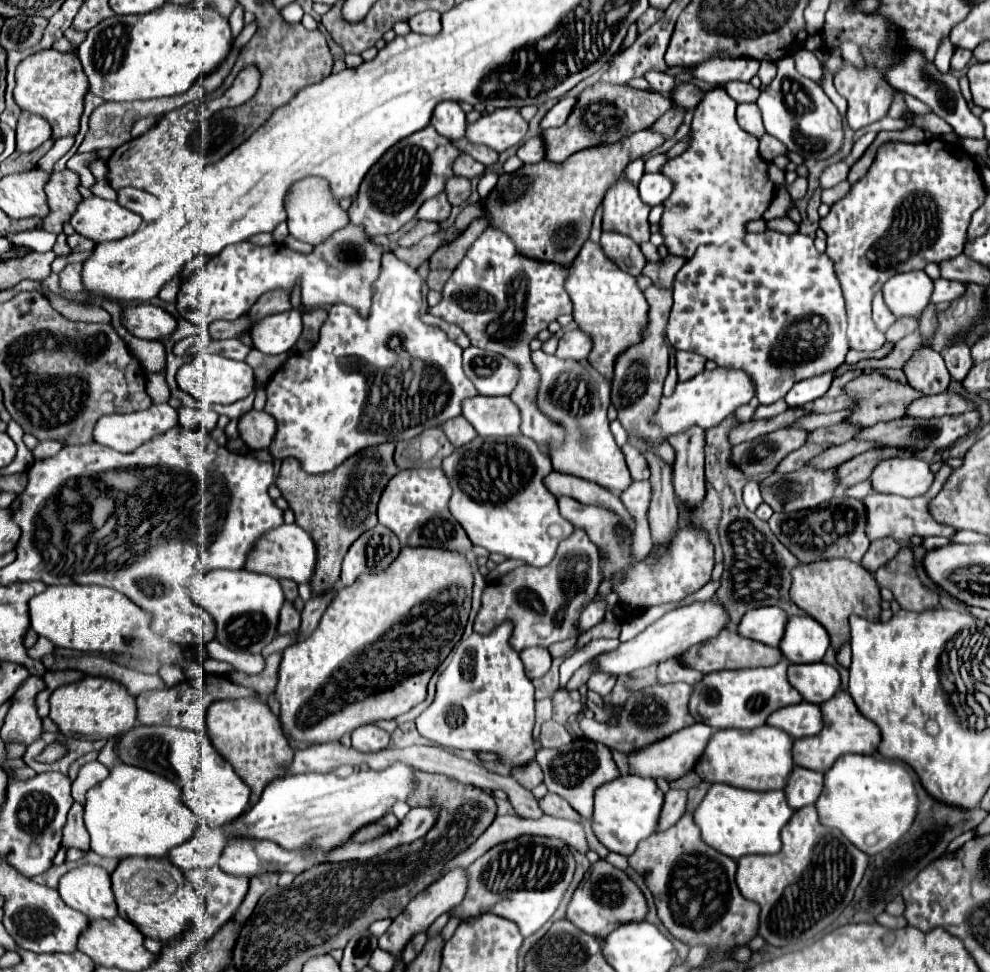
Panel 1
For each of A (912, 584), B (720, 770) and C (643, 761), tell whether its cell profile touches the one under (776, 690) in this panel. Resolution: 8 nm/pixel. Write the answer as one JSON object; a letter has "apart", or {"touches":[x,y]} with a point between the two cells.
{"A":"apart","B":{"touches":[740,729]},"C":{"touches":[706,724]}}

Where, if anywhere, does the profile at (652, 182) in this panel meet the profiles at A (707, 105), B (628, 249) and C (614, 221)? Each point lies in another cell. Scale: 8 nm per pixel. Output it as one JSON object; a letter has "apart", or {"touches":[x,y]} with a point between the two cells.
{"A":{"touches":[671,184]},"B":"apart","C":{"touches":[640,197]}}

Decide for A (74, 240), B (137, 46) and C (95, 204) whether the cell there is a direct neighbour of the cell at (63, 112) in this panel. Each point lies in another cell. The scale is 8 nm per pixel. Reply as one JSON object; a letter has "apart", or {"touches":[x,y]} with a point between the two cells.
{"A":"apart","B":{"touches":[82,70]},"C":"apart"}

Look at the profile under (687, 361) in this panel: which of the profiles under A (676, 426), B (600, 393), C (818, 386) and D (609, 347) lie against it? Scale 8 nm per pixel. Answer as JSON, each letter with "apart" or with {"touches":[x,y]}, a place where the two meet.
{"A":{"touches":[691,377]},"B":"apart","C":"apart","D":"apart"}

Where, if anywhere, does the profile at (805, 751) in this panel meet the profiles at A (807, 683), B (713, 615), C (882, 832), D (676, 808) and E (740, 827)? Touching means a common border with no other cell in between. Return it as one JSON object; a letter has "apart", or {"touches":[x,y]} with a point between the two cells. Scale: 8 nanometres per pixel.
{"A":{"touches":[830,698]},"B":"apart","C":{"touches":[846,754]},"D":"apart","E":"apart"}

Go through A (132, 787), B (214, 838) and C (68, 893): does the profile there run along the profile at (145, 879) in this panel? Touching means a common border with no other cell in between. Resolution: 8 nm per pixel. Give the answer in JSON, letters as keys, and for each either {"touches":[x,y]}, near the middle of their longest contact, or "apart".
{"A":{"touches":[142,857]},"B":{"touches":[174,864]},"C":{"touches":[112,894]}}

